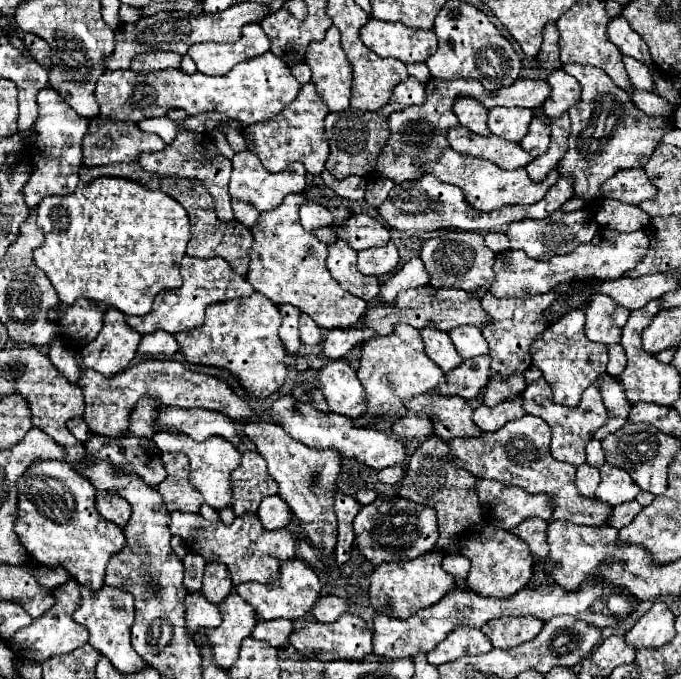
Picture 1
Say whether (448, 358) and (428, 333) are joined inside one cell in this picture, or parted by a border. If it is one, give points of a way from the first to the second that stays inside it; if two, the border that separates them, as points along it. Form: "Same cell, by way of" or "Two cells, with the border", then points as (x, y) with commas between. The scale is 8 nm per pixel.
Same cell, by way of (444, 341)

